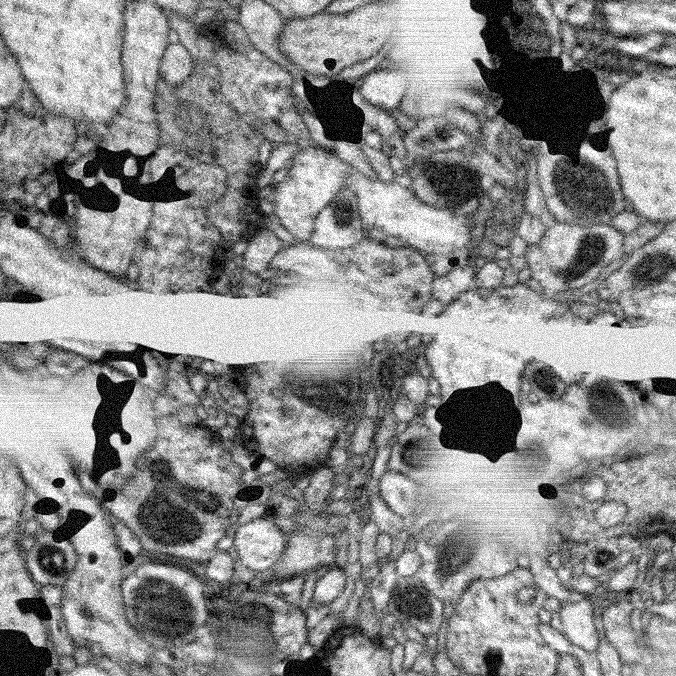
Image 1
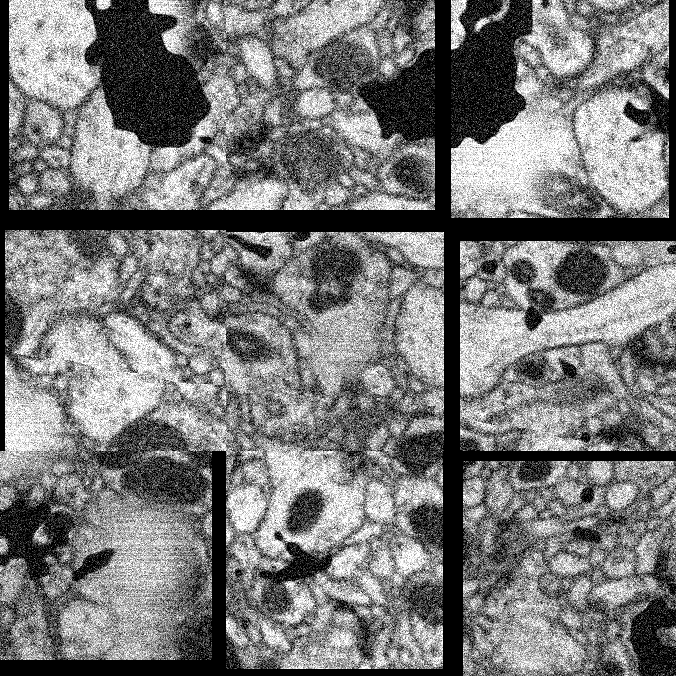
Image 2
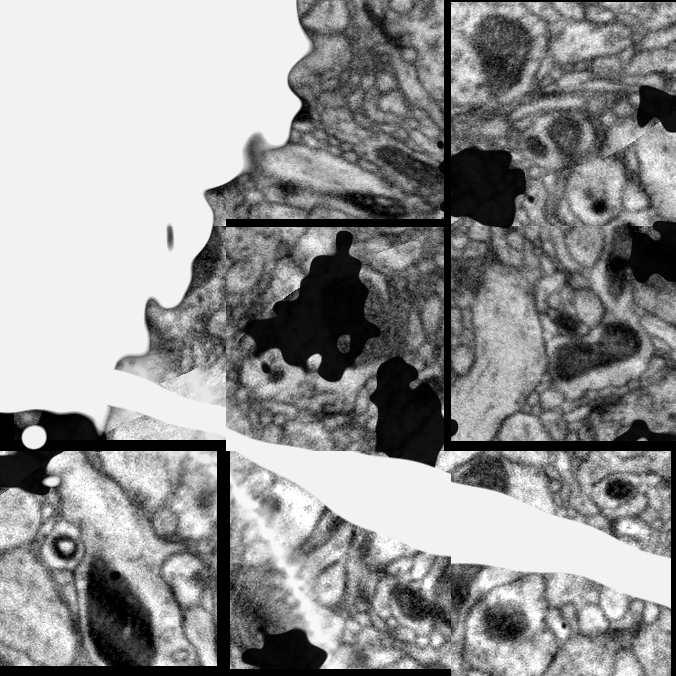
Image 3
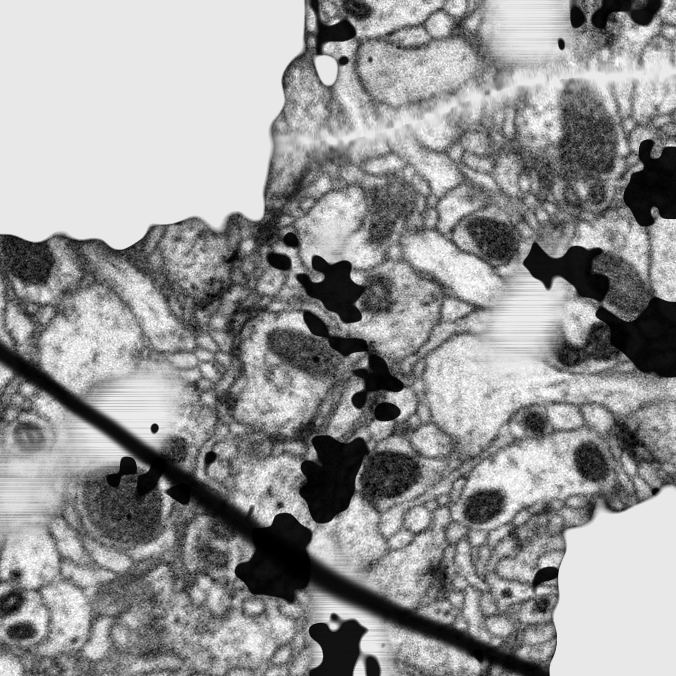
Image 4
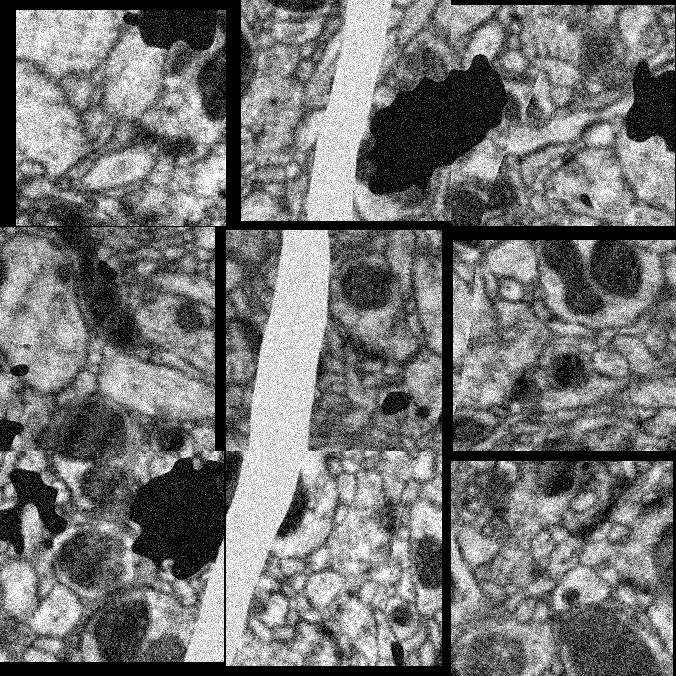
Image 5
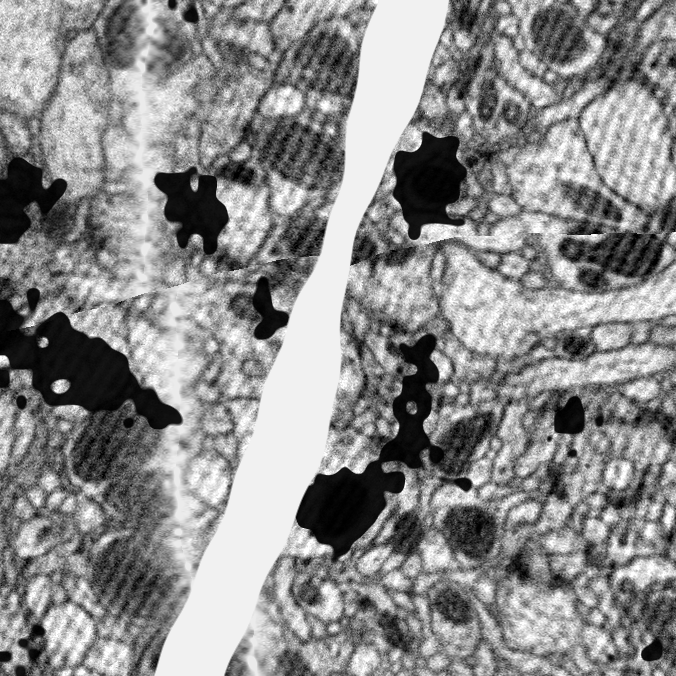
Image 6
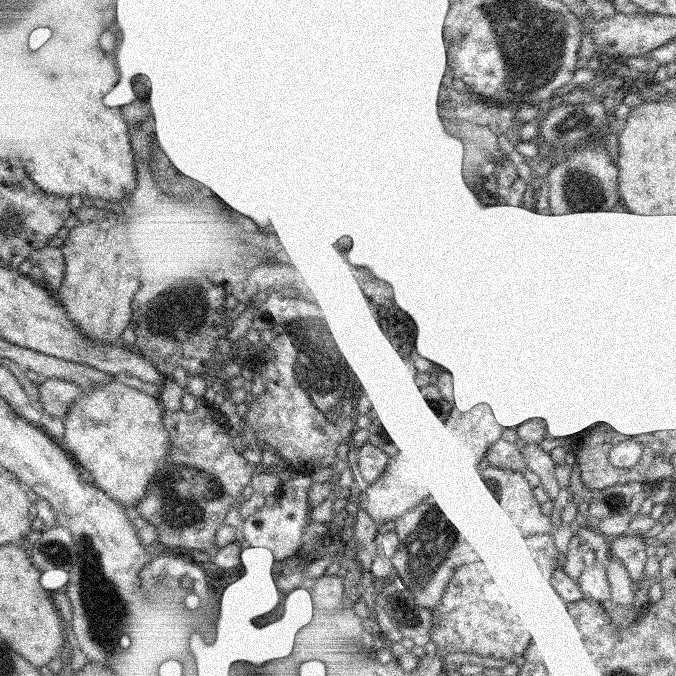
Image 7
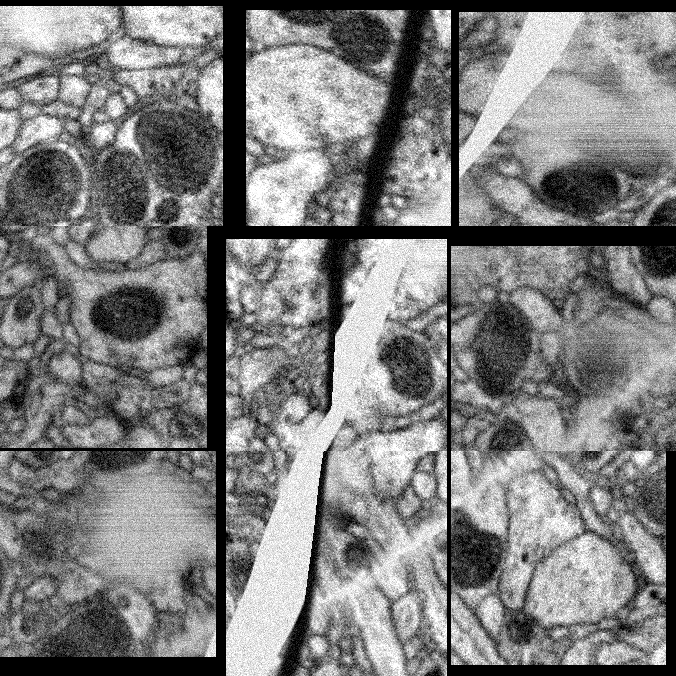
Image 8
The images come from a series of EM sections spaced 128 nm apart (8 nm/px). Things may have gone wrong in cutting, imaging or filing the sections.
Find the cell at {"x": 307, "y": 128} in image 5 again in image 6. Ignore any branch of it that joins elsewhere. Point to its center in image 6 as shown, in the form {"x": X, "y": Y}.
{"x": 283, "y": 101}

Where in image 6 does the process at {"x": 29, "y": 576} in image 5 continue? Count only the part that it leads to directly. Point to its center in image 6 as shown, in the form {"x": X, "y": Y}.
{"x": 70, "y": 633}

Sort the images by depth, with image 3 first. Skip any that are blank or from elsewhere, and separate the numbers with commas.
3, 7, 1, 4, 2, 6, 8, 5

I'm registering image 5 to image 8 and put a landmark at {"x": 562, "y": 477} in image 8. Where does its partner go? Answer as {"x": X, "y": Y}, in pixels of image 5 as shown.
{"x": 561, "y": 154}

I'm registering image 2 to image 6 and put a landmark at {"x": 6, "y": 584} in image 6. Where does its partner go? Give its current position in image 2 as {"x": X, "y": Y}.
{"x": 18, "y": 572}

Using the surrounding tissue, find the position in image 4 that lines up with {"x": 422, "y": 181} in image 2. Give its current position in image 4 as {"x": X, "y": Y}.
{"x": 494, "y": 243}

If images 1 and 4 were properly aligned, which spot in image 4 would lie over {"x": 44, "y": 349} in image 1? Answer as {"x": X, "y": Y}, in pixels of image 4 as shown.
{"x": 55, "y": 275}

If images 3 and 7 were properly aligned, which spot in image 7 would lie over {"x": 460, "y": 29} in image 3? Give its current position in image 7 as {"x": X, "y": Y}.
{"x": 490, "y": 11}

